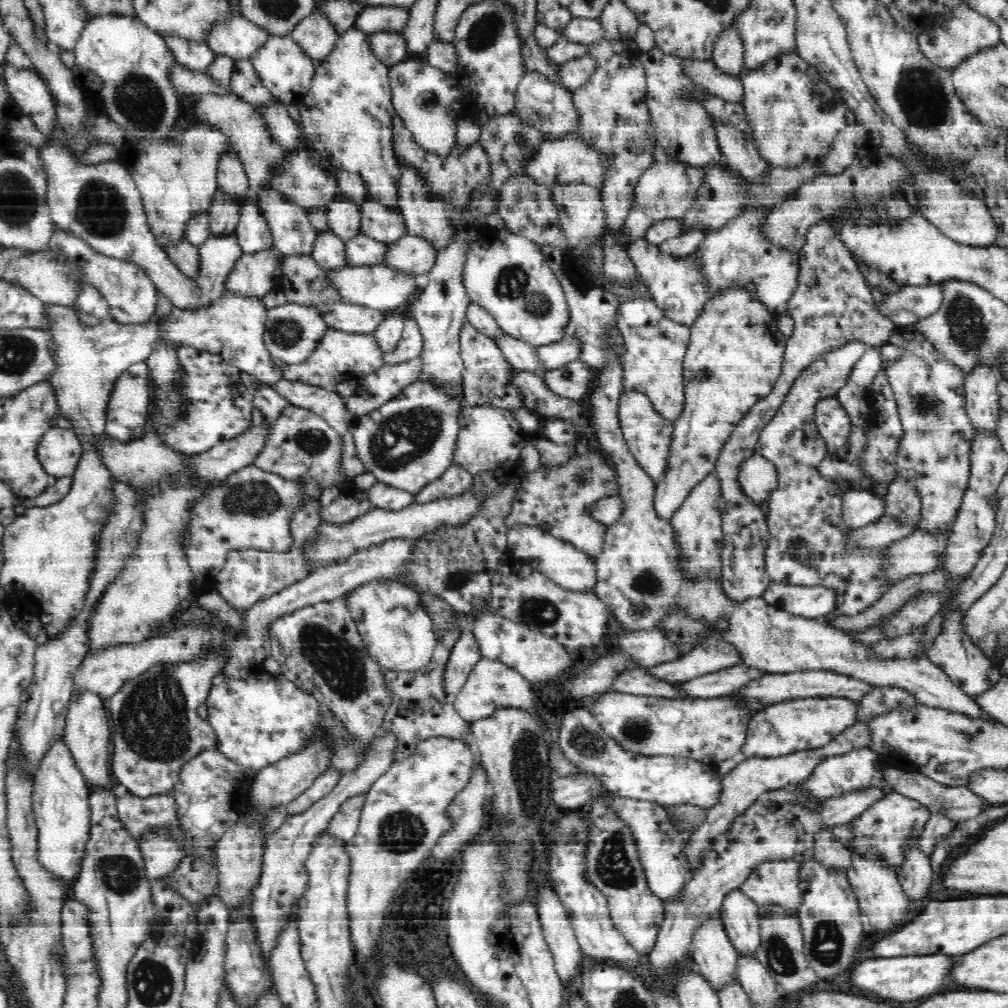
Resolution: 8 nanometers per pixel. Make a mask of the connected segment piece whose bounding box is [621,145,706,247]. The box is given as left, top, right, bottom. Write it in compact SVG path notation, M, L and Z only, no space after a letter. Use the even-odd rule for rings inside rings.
M656 145L654 160L646 170L635 189L632 206L625 218L621 234L626 239L626 247L638 238L644 238L648 229L655 223L666 219L681 219L698 198L698 190L704 182L706 169L692 168L682 162L674 161L663 149Z

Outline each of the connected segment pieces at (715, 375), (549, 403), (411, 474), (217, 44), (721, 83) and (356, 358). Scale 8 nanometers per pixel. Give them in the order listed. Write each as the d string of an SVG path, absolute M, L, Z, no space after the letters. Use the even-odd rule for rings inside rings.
M726 288L707 300L702 314L691 327L691 338L683 362L684 410L672 421L672 440L668 444L668 468L655 483L654 510L663 521L670 521L678 508L704 478L713 473L721 448L749 410L769 396L781 375L786 338L776 326L776 317L755 299L747 288Z
M514 370L511 383L519 392L520 403L531 413L542 415L543 419L568 421L581 416L582 410L577 400L555 396L537 374Z
M417 378L378 410L362 416L353 433L366 472L372 473L379 484L414 494L436 481L452 464L463 400L451 388L439 388Z
M232 11L203 36L202 44L210 47L211 53L234 60L251 59L271 37L250 20Z
M684 59L682 63L684 74L690 77L690 81L712 96L718 96L732 103L744 104L744 86L742 78L724 75L711 61Z
M330 329L304 362L284 364L283 378L292 382L331 388L337 382L343 383L350 378L359 381L365 375L376 372L383 366L384 354L372 333L354 334Z

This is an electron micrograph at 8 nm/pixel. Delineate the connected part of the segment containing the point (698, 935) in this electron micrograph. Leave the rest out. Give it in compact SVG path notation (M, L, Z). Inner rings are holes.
M714 910L710 918L706 918L706 922L702 922L694 932L690 956L698 964L699 973L718 995L722 989L738 981L737 960L740 956L726 931L713 917L716 913L717 910Z

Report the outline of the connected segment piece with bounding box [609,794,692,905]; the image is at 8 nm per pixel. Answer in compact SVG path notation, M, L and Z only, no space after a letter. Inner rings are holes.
M618 794L609 800L609 804L613 810L616 810L616 815L620 817L620 820L625 821L631 828L639 861L651 894L659 897L664 905L676 904L678 900L684 900L685 884L692 878L683 855L686 841L678 829L668 824L668 817L664 810L658 803L624 798Z

